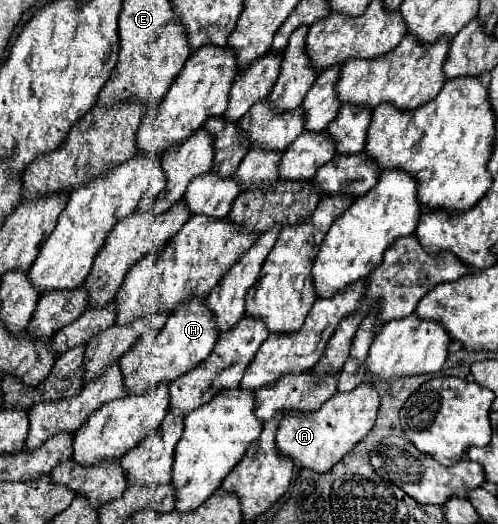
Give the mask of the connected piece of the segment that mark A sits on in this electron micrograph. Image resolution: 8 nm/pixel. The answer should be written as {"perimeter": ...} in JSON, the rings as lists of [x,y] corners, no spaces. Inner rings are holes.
{"perimeter":[[[365,382],[353,392],[347,394],[337,392],[317,412],[309,416],[285,416],[279,424],[275,440],[279,454],[293,460],[297,468],[313,470],[317,474],[331,472],[333,466],[339,464],[355,448],[355,444],[359,444],[373,428],[377,408],[379,408],[379,394],[369,382]]]}

